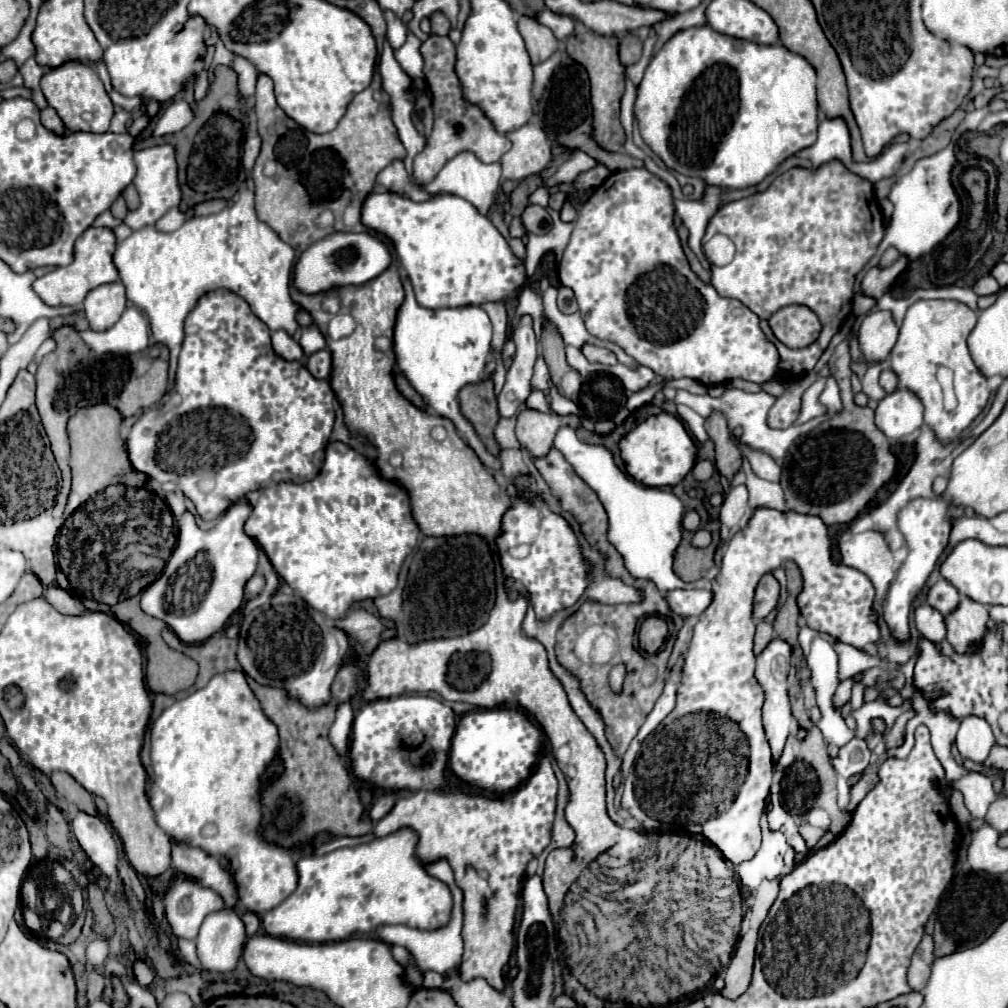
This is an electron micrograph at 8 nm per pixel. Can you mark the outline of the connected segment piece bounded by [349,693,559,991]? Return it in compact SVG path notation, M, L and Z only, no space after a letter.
M414 694L401 695L387 699L367 702L355 715L349 743L351 771L357 779L373 783L375 787L395 791L397 803L393 811L385 815L373 829L377 837L391 835L401 827L411 827L419 835L417 857L423 863L445 857L453 871L455 881L461 887L463 899L463 941L465 953L459 967L463 981L483 977L491 987L503 991L503 967L511 957L513 949L513 925L517 899L521 891L521 879L525 875L527 863L533 857L539 857L543 849L549 847L553 835L553 821L557 809L557 777L553 773L551 761L547 755L541 755L531 777L511 793L505 795L485 795L485 793L467 793L461 787L453 785L445 775L445 763L449 763L449 739L457 729L457 717L449 705L432 696Z

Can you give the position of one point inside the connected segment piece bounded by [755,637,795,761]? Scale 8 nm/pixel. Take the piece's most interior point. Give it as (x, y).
(773, 665)

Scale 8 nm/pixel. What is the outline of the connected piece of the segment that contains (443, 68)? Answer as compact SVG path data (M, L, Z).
M431 35L427 41L421 43L421 55L425 59L423 73L425 73L427 85L431 89L431 97L433 97L435 125L425 143L425 149L415 157L415 163L413 163L415 181L417 183L431 181L441 171L441 167L461 151L473 151L477 155L477 159L481 159L483 163L499 161L501 155L511 149L511 141L493 129L493 125L489 123L489 119L483 115L483 111L479 107L463 103L459 79L453 71L453 67L455 67L453 41L449 37Z

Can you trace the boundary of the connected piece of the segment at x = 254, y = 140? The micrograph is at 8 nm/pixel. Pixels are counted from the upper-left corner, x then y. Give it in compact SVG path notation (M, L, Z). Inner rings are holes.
M257 135L245 139L245 145L243 145L243 167L247 171L253 169L253 163L257 159L257 155L259 155L259 147L261 147L261 139Z

